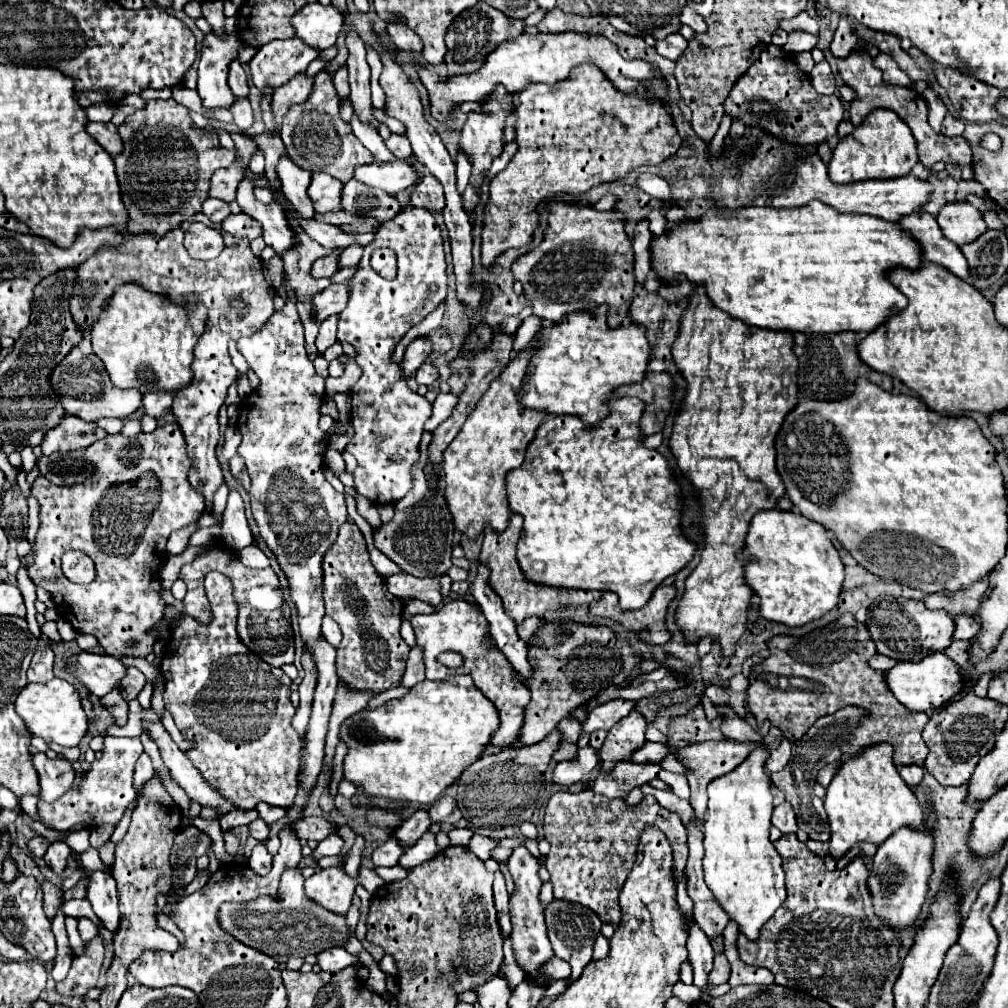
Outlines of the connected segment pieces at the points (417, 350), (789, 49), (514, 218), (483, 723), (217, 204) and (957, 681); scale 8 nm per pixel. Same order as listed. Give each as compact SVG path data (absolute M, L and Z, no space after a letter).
M419 338L419 340L413 340L407 350L405 350L405 356L401 360L401 372L403 372L403 380L407 380L411 376L411 372L415 372L425 360L427 356L431 354L431 342L425 340L425 338Z
M797 30L797 32L791 32L791 34L789 34L789 40L787 40L787 44L783 46L783 50L785 50L787 54L795 54L795 52L811 50L811 48L815 48L815 44L817 44L817 38L815 38L815 36Z
M583 64L583 66L575 66L567 80L561 80L559 84L555 86L547 86L547 84L535 84L535 86L529 86L525 88L523 92L519 92L519 106L513 110L513 114L517 116L517 122L515 122L515 142L517 142L517 152L515 156L511 158L511 162L507 164L507 168L503 172L499 172L491 184L489 184L489 202L485 204L485 212L483 212L483 232L481 232L481 264L485 268L489 268L497 256L501 256L505 250L509 248L521 248L525 246L529 240L531 240L531 234L533 230L537 228L537 204L547 200L549 196L557 196L557 194L565 194L565 192L587 192L591 190L593 186L597 184L603 184L603 182L617 182L621 180L625 174L629 174L631 170L639 168L639 166L645 166L645 164L659 164L663 160L667 160L671 154L675 154L681 146L681 138L673 126L673 120L671 116L667 114L665 106L661 102L647 102L645 98L641 96L625 96L621 92L617 92L615 88L611 88L611 82L605 80L603 72L591 64Z
M453 674L441 682L423 680L415 684L403 698L389 700L373 710L355 712L341 724L339 738L349 748L343 760L343 778L371 796L381 796L387 800L407 800L415 804L433 804L439 794L481 756L497 726L497 708L481 694L471 676Z
M207 198L203 202L203 214L209 216L213 220L213 224L221 224L221 220L225 220L229 216L229 204L223 200L215 200L215 198Z
M943 652L929 654L921 662L897 662L891 670L885 670L885 682L895 698L911 712L931 712L943 702L951 700L961 690L961 674L951 658Z

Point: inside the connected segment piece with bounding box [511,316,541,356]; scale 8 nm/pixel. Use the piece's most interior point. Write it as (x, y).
(525, 332)

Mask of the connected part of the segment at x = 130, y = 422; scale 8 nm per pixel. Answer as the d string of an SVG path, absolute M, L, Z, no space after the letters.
M131 416L131 418L127 418L127 420L123 422L123 430L121 430L119 434L121 434L121 436L127 436L127 438L135 438L139 432L141 432L141 418Z

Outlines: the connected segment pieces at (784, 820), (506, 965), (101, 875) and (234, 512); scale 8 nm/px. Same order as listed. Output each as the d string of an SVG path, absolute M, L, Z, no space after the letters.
M781 802L779 806L775 806L775 812L773 812L773 826L779 828L783 834L789 834L789 832L797 832L797 822L795 822L795 812L791 808L791 804L787 802Z
M507 936L507 942L503 944L505 948L505 960L503 960L503 970L499 974L503 974L511 986L511 990L515 990L515 986L525 978L523 968L519 968L519 964L515 964L515 954L511 952L511 936Z
M89 870L91 874L87 884L87 900L93 906L93 912L105 924L105 928L115 930L119 924L119 898L114 877L100 870Z
M237 490L229 492L227 508L223 512L221 538L236 550L253 545L254 538L248 525L245 508L243 508L243 500Z

